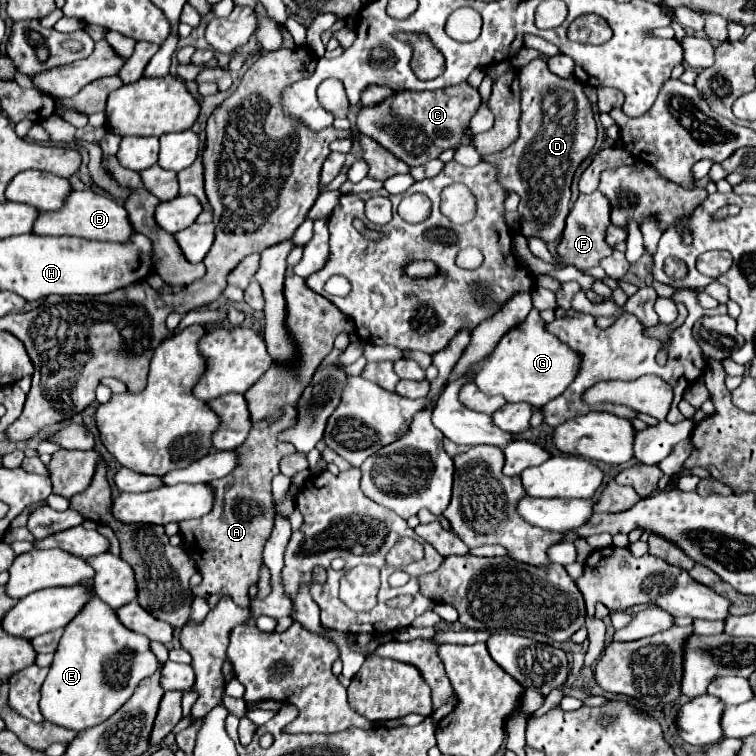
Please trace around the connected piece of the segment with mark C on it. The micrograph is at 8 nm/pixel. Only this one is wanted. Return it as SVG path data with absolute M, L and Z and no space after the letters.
M468 82L434 92L404 90L404 92L394 92L392 96L384 98L380 104L362 106L356 116L356 126L360 134L374 138L396 158L400 158L402 162L414 168L428 160L438 158L448 148L458 148L464 140L464 134L460 134L460 126L470 124L480 104L482 104L482 96L478 88L470 86Z

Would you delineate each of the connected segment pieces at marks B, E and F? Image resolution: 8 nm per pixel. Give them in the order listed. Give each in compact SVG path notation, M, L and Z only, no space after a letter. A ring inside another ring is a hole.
M72 190L72 194L64 200L64 206L60 210L40 212L40 218L36 218L36 222L32 226L32 232L40 234L40 236L70 234L70 236L80 236L80 238L88 238L88 240L124 242L134 234L134 228L128 222L128 214L126 214L124 206L120 206L118 202L108 198L108 194L98 194L98 192L90 192L90 190L86 190L86 192Z
M92 580L78 584L90 588L90 602L84 604L84 610L80 610L80 614L66 626L46 682L42 684L40 698L40 710L46 720L76 732L96 726L112 716L132 696L140 680L158 670L158 660L150 650L148 638L128 632L118 622L116 614L106 614L106 604L96 596ZM106 668L112 668L114 684L106 674Z
M596 190L592 194L580 194L566 218L566 228L564 228L562 240L558 244L558 254L564 258L564 264L588 270L588 268L596 268L604 256L610 256L612 250L608 248L608 244L604 240L608 224L610 224L608 198L604 198L604 194L600 194L600 190Z

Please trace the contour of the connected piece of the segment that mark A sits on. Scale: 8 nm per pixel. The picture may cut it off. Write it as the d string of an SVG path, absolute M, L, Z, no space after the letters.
M296 404L284 410L280 422L256 422L240 450L240 466L216 482L210 482L216 494L216 506L198 520L180 522L182 544L190 556L196 558L196 568L202 574L202 582L192 590L194 596L202 596L214 608L222 596L232 596L238 606L248 606L248 588L258 582L258 570L262 564L262 548L274 526L272 506L272 478L280 472L278 462L282 454L280 432L296 422Z

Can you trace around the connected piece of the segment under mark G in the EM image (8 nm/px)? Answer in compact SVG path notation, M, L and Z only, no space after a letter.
M536 308L530 310L528 318L520 322L520 326L514 326L500 338L496 348L484 356L480 362L474 362L470 372L474 372L474 384L488 396L504 396L508 402L528 402L534 408L544 406L558 394L562 394L568 388L568 382L574 380L576 370L580 366L580 356L574 350L568 350L566 344L562 344L556 336L548 334L544 330L544 320L538 316Z

